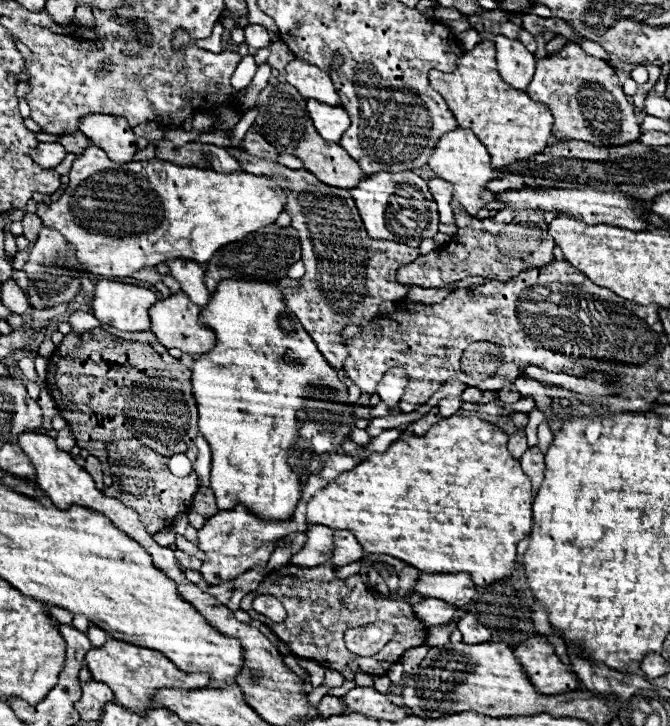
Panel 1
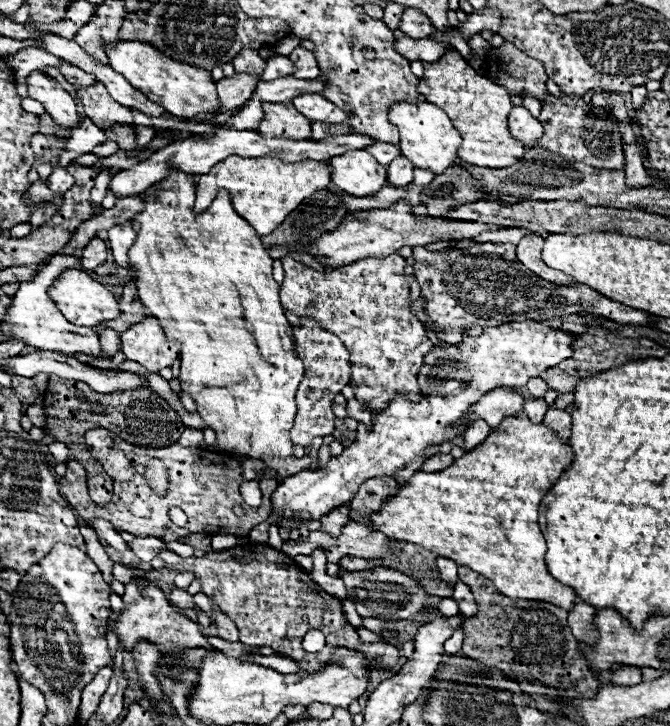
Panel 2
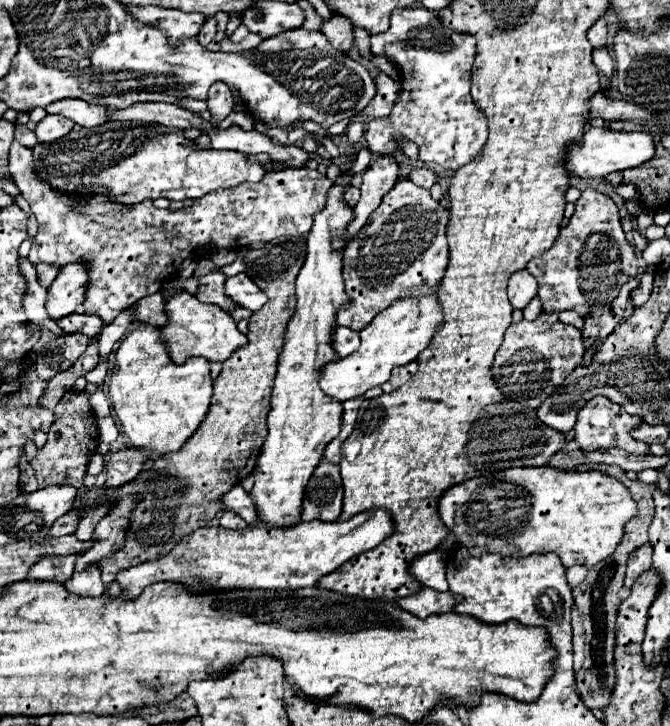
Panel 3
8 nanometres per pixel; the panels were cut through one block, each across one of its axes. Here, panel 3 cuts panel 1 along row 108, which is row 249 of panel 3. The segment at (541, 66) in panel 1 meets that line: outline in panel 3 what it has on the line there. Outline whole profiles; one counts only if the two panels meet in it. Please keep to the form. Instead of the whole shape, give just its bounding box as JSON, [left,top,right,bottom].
[528,188,638,316]

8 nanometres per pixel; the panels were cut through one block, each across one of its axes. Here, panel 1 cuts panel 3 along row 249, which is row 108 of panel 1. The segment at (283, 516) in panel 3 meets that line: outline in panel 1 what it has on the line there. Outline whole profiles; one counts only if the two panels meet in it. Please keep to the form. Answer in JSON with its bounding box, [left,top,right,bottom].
[308,98,350,143]

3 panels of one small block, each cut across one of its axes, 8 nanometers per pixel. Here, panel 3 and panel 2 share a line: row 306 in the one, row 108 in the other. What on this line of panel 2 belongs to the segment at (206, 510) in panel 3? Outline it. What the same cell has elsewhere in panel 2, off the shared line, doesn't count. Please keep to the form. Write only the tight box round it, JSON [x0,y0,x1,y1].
[258,102,310,140]

